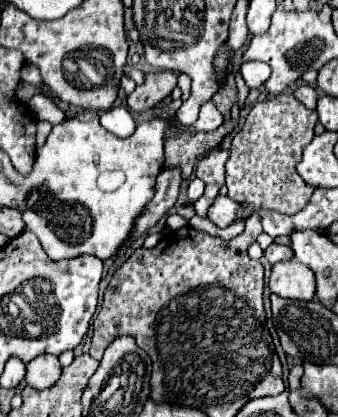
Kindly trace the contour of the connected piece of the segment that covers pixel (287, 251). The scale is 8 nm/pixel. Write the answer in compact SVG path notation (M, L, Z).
M271 243L267 249L265 249L265 257L267 261L273 265L273 263L279 263L279 261L291 261L293 259L293 249L287 247L287 245L277 245L277 243Z

